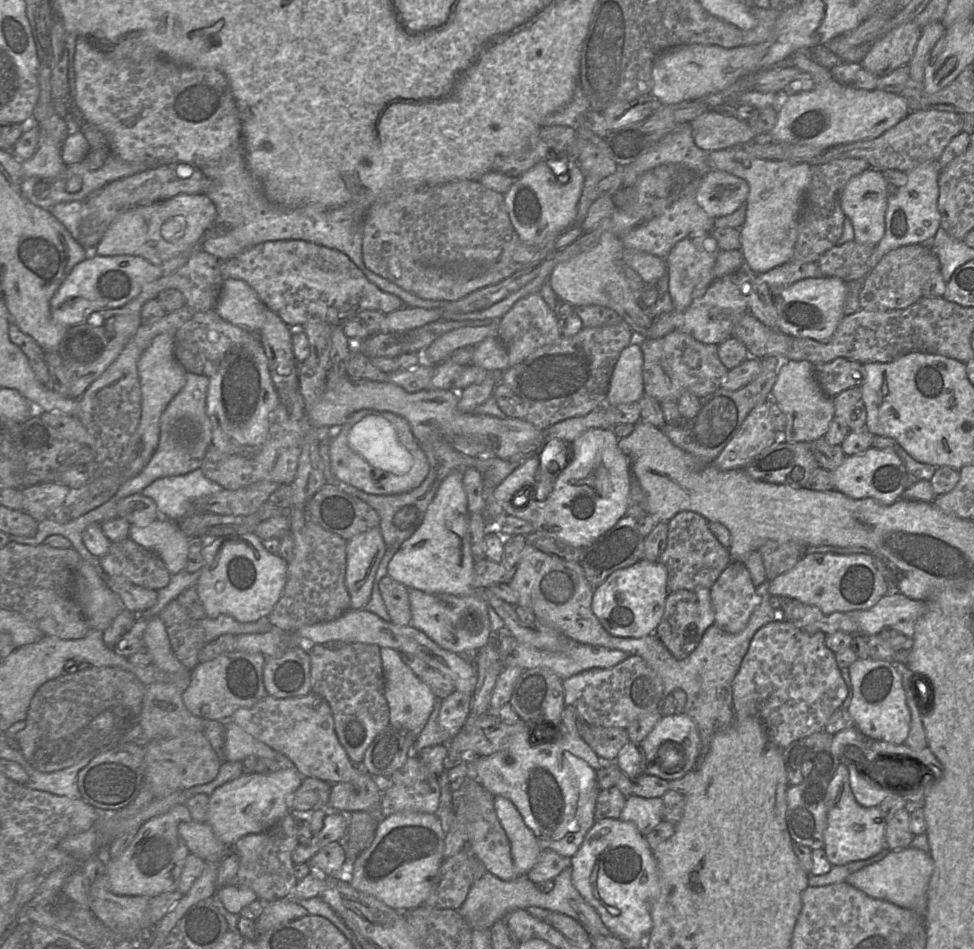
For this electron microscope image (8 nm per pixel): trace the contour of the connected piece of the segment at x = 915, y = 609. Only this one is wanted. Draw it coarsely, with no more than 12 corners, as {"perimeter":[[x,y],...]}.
{"perimeter":[[891,589],[845,612],[866,637],[890,627],[912,639],[926,601]]}

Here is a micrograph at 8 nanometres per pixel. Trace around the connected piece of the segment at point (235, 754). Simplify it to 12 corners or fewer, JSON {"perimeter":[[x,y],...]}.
{"perimeter":[[232,720],[224,724],[224,762],[285,759]]}

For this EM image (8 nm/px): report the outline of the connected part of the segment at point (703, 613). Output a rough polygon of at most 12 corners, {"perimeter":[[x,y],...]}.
{"perimeter":[[709,588],[670,592],[656,633],[678,660],[714,624]]}

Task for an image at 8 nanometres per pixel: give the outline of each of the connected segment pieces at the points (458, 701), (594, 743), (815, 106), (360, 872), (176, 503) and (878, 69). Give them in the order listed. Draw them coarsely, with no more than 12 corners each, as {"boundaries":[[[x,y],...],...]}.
{"boundaries":[[[454,691],[444,698],[439,726],[448,742],[470,713],[472,694]],[[586,725],[581,738],[603,762],[629,741],[625,728]],[[834,79],[776,96],[774,140],[824,149],[877,138],[910,111]],[[437,814],[382,817],[351,886],[402,913],[444,861]],[[200,462],[186,474],[156,478],[145,490],[158,515],[201,513],[198,499],[225,489]],[[914,20],[877,38],[859,64],[877,77],[908,65]]]}

